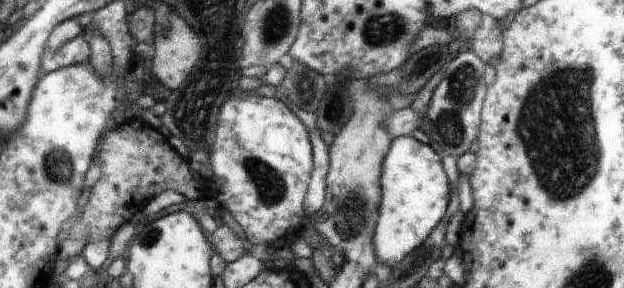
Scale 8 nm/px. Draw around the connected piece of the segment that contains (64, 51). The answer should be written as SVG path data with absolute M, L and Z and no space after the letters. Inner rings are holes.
M80 34L57 50L45 50L44 72L61 70L64 66L88 64L90 57L90 43L83 34Z

